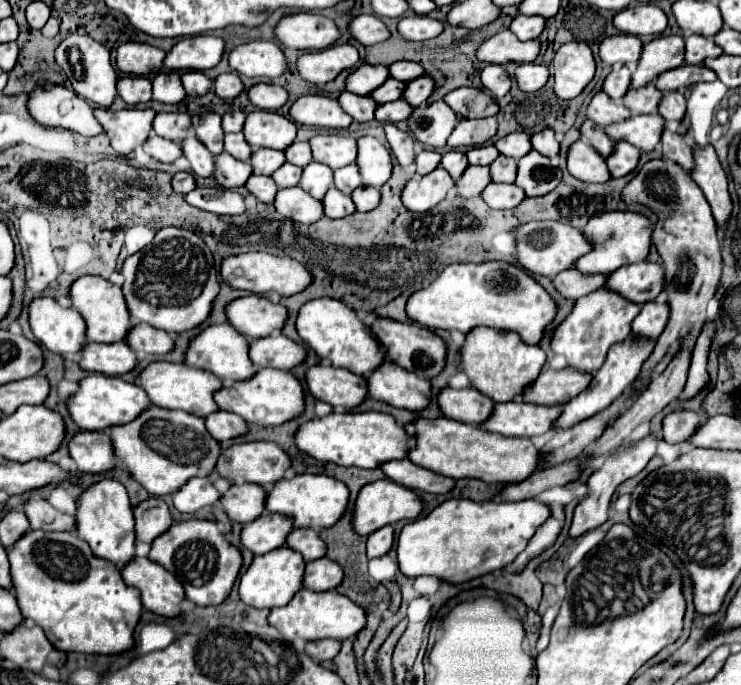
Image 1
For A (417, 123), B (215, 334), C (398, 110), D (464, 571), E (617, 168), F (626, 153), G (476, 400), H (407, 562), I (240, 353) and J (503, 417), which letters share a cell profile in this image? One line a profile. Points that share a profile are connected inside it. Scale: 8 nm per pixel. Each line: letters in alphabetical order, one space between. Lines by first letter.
A
B I
C
D H
E F
G
J

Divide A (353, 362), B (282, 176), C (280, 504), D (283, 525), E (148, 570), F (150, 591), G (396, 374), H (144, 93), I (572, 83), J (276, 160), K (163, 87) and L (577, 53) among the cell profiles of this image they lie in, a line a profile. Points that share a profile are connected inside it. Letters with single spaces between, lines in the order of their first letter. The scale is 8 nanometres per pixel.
A
B
C
D
E F
G
H
I L
J
K

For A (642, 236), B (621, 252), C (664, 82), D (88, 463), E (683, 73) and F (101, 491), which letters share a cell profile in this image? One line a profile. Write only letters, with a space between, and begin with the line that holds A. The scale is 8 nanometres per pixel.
A B
C E
D
F

